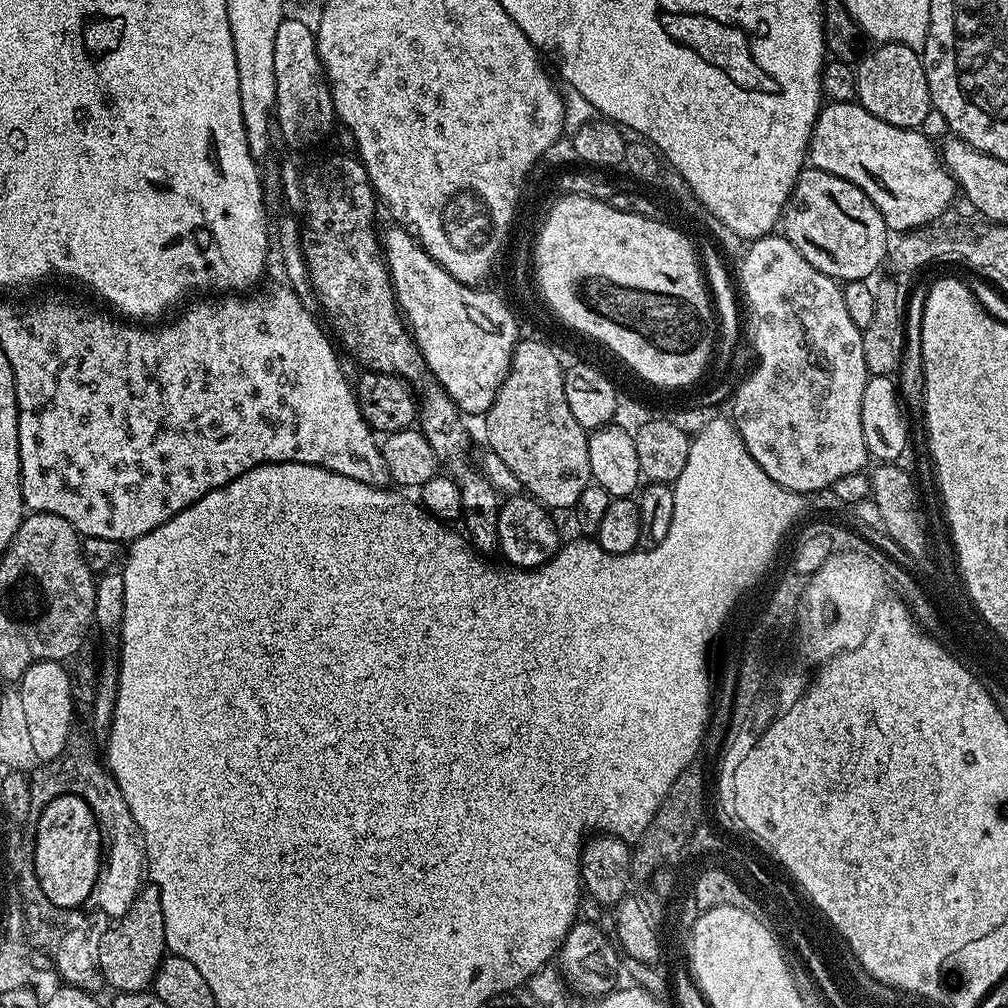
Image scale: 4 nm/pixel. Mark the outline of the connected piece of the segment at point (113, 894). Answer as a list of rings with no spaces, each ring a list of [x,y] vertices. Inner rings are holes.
[[[90,752],[78,753],[70,773],[67,771],[62,781],[56,785],[56,792],[59,795],[66,793],[80,796],[96,816],[101,861],[94,890],[88,895],[86,905],[107,914],[109,919],[114,919],[117,915],[130,913],[133,902],[142,889],[142,878],[144,879],[147,869],[147,844],[144,832],[134,822],[133,812],[122,797],[122,790],[112,773],[101,761],[98,763],[95,760],[95,756]]]

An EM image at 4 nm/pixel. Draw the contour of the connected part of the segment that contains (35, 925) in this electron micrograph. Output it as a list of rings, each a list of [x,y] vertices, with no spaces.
[[[24,856],[16,860],[16,868],[20,873],[14,878],[14,884],[21,888],[24,899],[25,926],[27,928],[28,943],[38,953],[49,956],[56,972],[61,976],[65,985],[73,988],[81,988],[89,994],[99,993],[99,988],[105,987],[103,974],[100,972],[98,962],[99,940],[91,936],[83,917],[76,913],[62,912],[62,906],[54,906],[46,894],[38,886],[38,874],[34,870],[34,864],[24,864]]]

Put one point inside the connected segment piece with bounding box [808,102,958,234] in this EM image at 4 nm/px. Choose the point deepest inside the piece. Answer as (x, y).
(900, 171)

